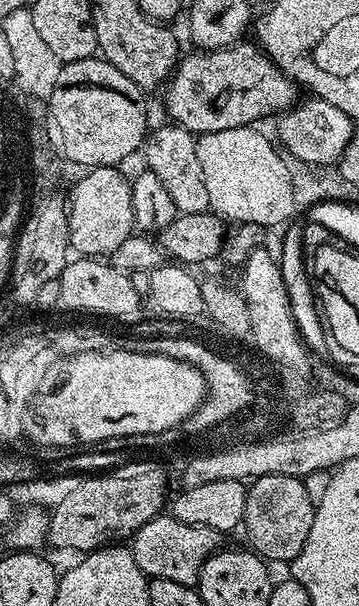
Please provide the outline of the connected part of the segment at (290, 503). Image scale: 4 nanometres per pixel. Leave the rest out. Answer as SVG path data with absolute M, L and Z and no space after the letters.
M258 476L248 485L247 506L245 507L245 519L243 532L249 535L252 551L266 561L285 560L291 562L303 550L303 542L307 542L307 534L311 534L311 522L313 521L314 497L309 497L305 489L306 481L296 476Z

